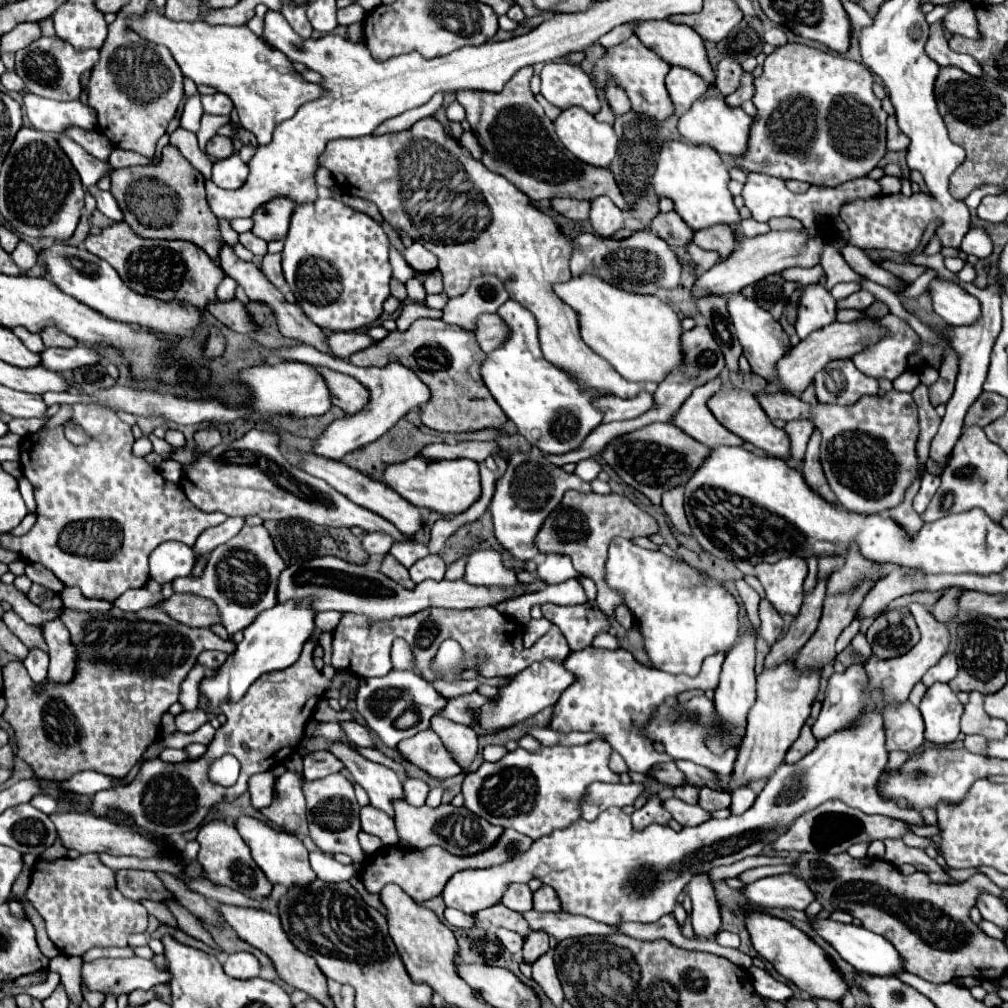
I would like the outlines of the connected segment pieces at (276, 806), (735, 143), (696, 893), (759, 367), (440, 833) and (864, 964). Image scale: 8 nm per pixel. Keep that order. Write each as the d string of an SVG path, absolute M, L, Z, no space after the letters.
M286 771L276 779L272 805L260 809L262 815L266 815L266 819L270 819L286 833L292 833L296 837L304 837L308 833L302 781L304 777L300 773Z
M708 97L708 99L698 99L692 103L688 111L680 115L678 121L678 131L680 135L690 141L690 143L706 143L712 149L716 149L720 155L742 155L748 145L748 131L752 125L752 117L742 111L742 107L728 107L724 99Z
M706 873L694 875L694 879L688 883L686 887L690 899L692 899L692 927L694 927L694 935L696 937L704 937L704 939L714 939L720 931L720 909L714 897L714 887L708 879Z
M736 293L732 299L728 299L728 313L730 313L730 319L736 327L736 335L738 335L742 349L744 349L744 357L752 365L752 371L756 375L762 375L764 379L772 379L778 359L784 357L786 351L790 349L788 335L784 333L780 323L774 321L772 315L768 315L768 311L760 309L752 299L744 297L742 293Z
M396 801L394 803L396 809L396 829L402 841L408 841L414 847L444 847L446 851L450 851L452 855L476 855L480 851L486 851L488 847L492 847L492 843L496 839L500 839L500 835L504 833L502 827L496 827L492 823L488 823L486 819L472 815L466 807L452 807L452 805L440 805L436 809L430 807L412 807L406 801Z
M808 917L808 923L812 925L812 929L824 939L828 941L840 955L842 959L846 959L856 971L862 973L870 973L870 975L894 975L896 971L902 969L902 959L898 955L898 951L892 947L890 941L886 941L884 937L864 929L864 927L856 927L856 925L848 925L848 923L840 923L834 921L830 917Z

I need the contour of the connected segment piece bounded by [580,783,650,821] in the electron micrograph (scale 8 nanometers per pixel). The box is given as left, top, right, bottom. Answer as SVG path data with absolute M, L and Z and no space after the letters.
M592 783L586 793L582 795L580 799L580 811L582 811L582 819L586 821L592 821L596 819L604 809L612 807L612 805L618 805L618 807L624 807L624 805L632 805L636 801L636 797L640 793L648 793L648 789L644 789L644 785L610 785L610 783Z

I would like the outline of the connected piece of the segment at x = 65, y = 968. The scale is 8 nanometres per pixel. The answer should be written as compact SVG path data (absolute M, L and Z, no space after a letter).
M58 955L50 961L50 971L56 971L62 975L62 985L66 987L68 999L72 1005L80 1007L82 1005L82 991L80 991L80 967L82 967L82 957L66 957Z

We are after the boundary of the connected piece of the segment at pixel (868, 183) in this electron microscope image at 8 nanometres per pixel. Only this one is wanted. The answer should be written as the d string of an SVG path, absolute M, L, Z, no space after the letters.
M750 173L748 175L748 183L744 185L744 191L742 191L744 205L750 209L750 213L752 213L752 217L756 221L770 221L772 217L794 217L794 219L800 219L802 221L802 225L812 237L816 237L816 235L832 237L832 231L820 231L817 224L818 221L816 221L820 215L828 217L830 219L828 223L832 223L834 219L840 217L840 209L846 203L858 201L858 199L874 199L874 197L880 197L880 195L882 195L880 183L876 179L870 179L870 177L842 183L836 189L810 187L806 193L798 195L798 193L788 191L786 189L786 183L782 179L776 179L776 177L770 177L770 175L762 175L762 173Z

